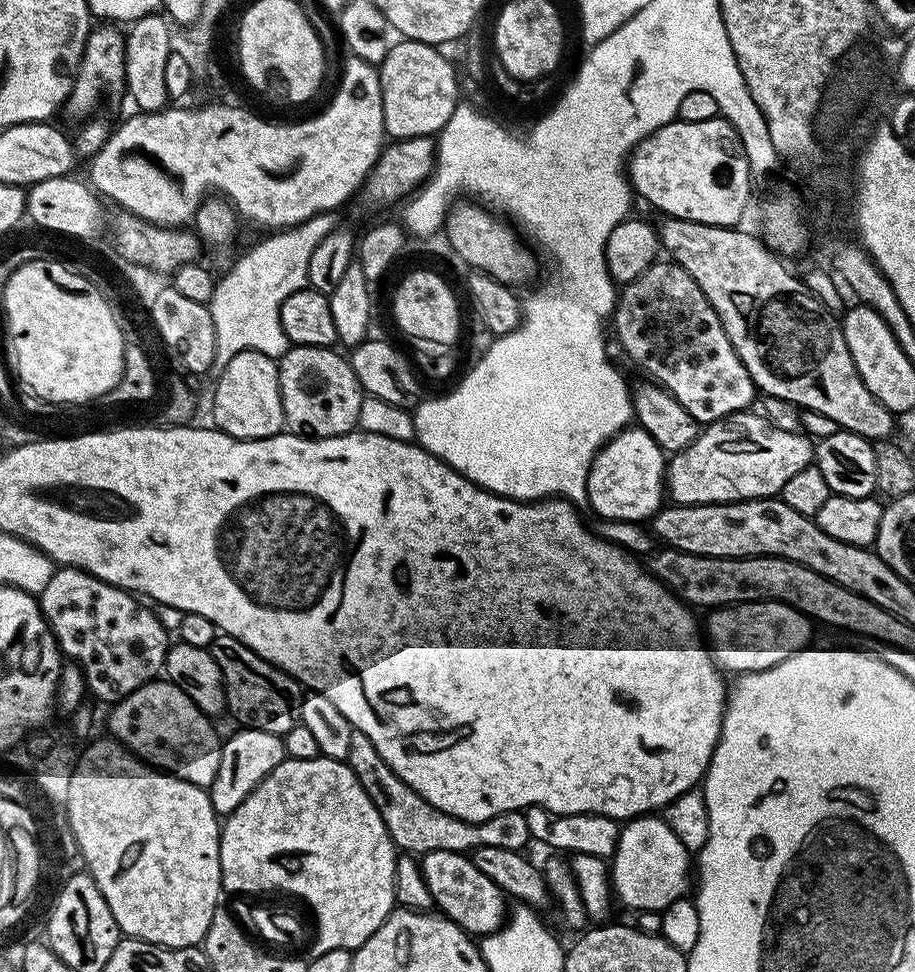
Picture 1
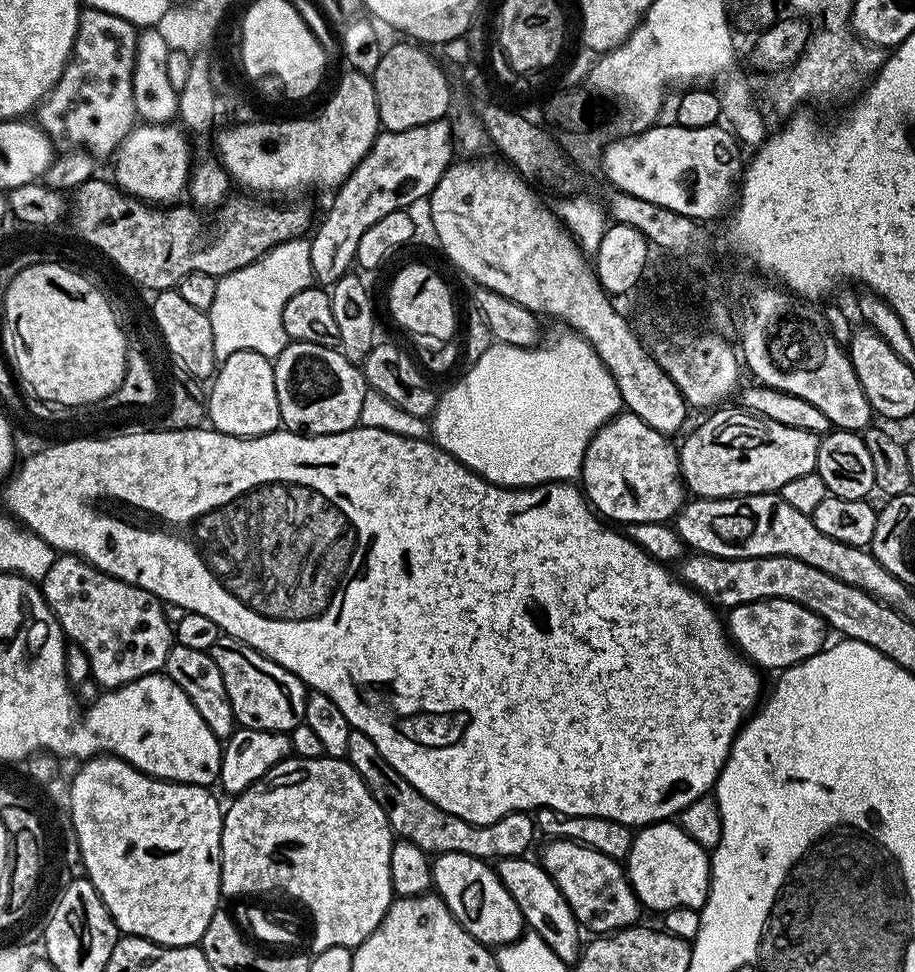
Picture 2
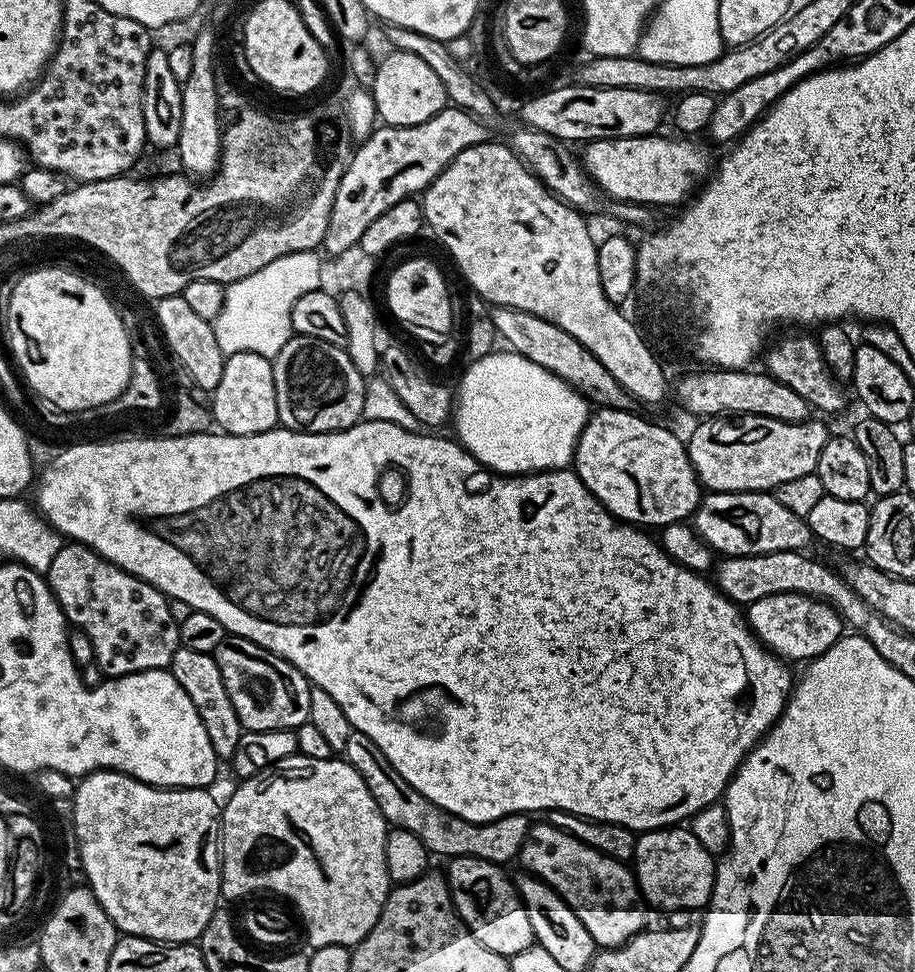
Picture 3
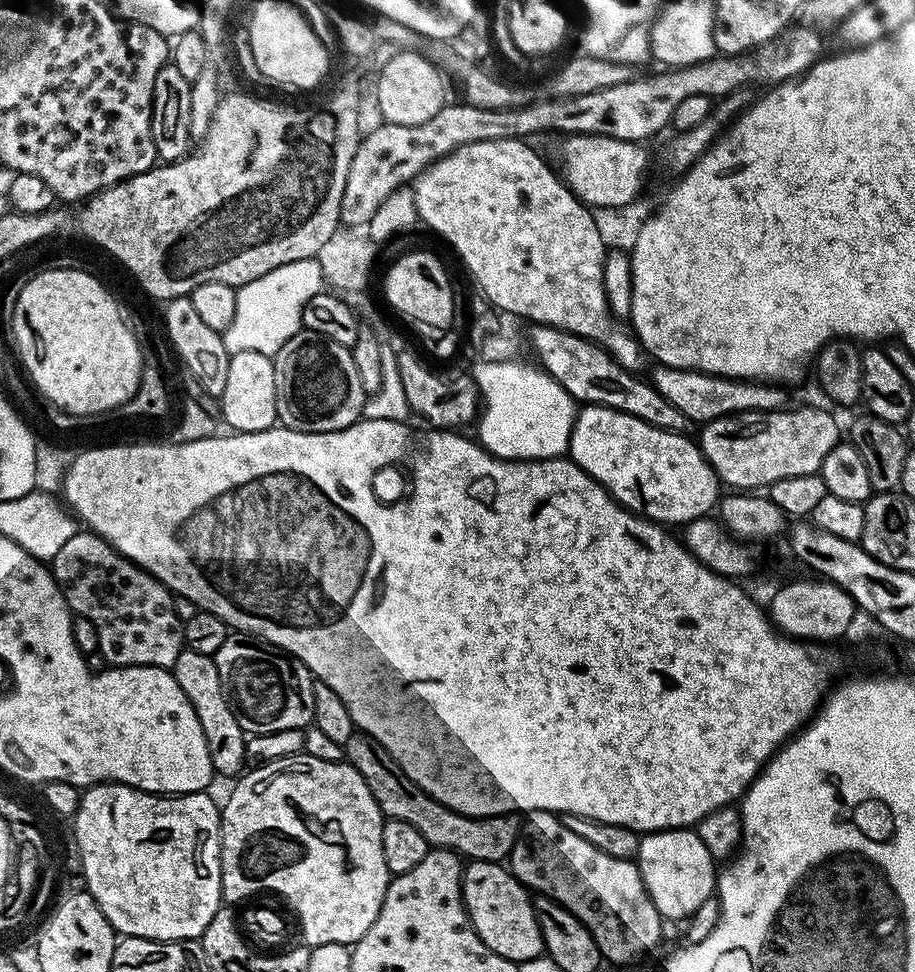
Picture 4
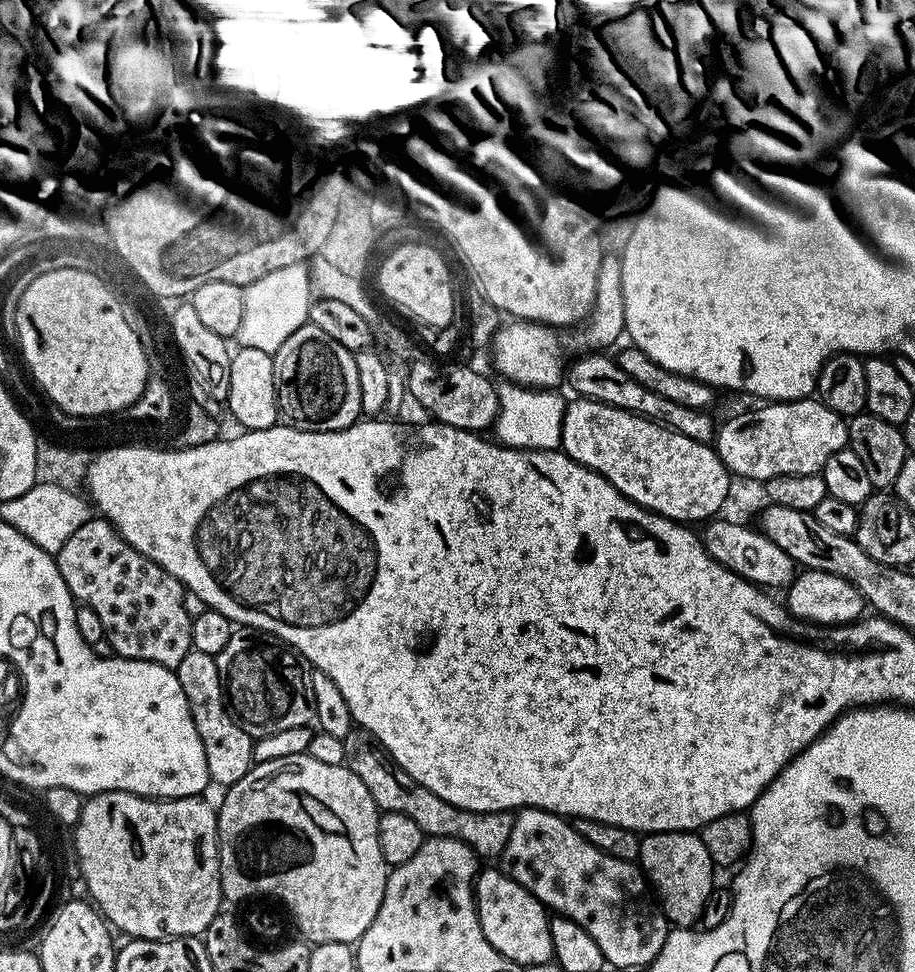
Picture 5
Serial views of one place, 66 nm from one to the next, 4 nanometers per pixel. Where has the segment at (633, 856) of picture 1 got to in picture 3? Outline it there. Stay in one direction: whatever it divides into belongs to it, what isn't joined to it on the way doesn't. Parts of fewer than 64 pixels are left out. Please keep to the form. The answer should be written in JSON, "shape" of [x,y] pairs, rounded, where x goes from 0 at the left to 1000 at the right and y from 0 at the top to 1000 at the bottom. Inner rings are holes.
{"shape":[[[748,850],[717,852],[714,856],[703,857],[695,866],[693,900],[699,912],[699,920],[714,935],[726,934],[727,939],[746,934],[768,935],[778,925],[778,914],[783,909],[783,890],[784,886],[772,874],[772,870],[767,870],[767,866],[763,866],[763,862],[758,862],[755,854]]]}

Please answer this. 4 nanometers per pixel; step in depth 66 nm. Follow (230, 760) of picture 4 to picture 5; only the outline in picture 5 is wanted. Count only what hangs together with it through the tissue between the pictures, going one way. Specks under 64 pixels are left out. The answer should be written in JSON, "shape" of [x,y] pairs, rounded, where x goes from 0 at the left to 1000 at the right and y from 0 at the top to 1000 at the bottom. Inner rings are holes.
{"shape":[[[211,669],[203,673],[203,677],[199,677],[199,681],[195,681],[190,690],[199,706],[199,714],[203,714],[203,722],[208,726],[208,735],[216,751],[216,759],[221,759],[221,772],[225,772],[228,803],[233,808],[258,807],[275,791],[278,759],[269,755],[269,751],[264,751],[262,744],[254,737],[247,723],[247,710],[240,705],[236,676]]]}

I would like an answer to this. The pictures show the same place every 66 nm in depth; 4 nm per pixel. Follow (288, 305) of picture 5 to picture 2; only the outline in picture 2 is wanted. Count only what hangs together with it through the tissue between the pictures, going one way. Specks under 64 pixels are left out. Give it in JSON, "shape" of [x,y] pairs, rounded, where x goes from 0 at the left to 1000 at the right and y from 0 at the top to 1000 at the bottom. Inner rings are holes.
{"shape":[[[332,245],[308,249],[273,274],[239,285],[236,290],[234,311],[226,320],[230,335],[234,340],[234,364],[237,371],[251,368],[251,364],[260,364],[264,360],[281,362],[294,368],[308,364],[308,360],[317,353],[313,340],[308,335],[308,319],[313,319],[313,311],[317,311],[317,307],[326,302],[326,298],[334,298],[342,295],[342,292],[339,250]]]}

